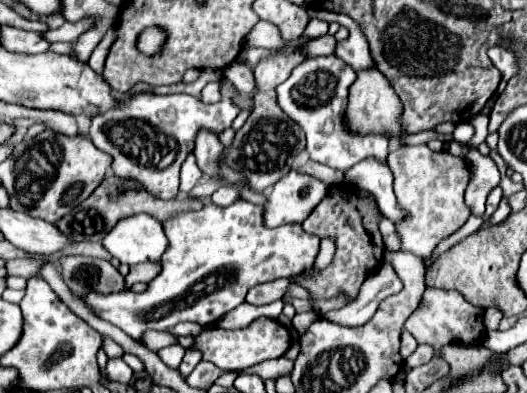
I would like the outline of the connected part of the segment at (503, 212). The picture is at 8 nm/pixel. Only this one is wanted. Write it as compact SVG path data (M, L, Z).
M503 198L503 200L501 200L501 204L499 204L499 208L497 208L497 212L491 216L491 220L485 220L483 228L485 228L485 226L491 226L491 224L499 224L499 222L503 222L509 214L511 214L509 202L507 202L507 198Z

